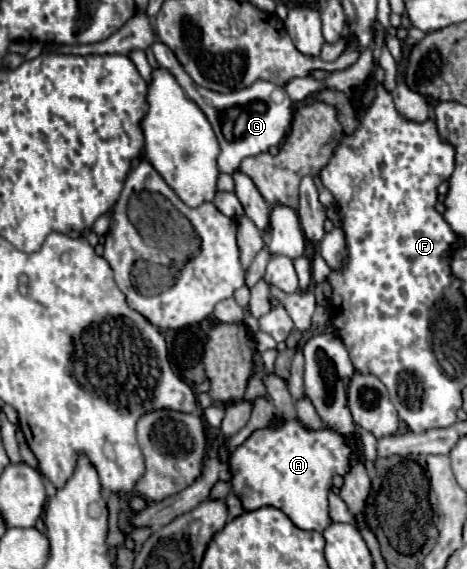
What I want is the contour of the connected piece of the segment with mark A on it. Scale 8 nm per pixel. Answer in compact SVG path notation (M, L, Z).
M288 420L282 428L266 428L266 432L250 436L250 440L230 454L230 468L234 472L232 486L238 492L244 510L272 506L282 510L298 528L324 532L332 524L328 514L332 476L346 474L350 452L344 436L338 436L328 428L318 432L306 430L300 422Z

